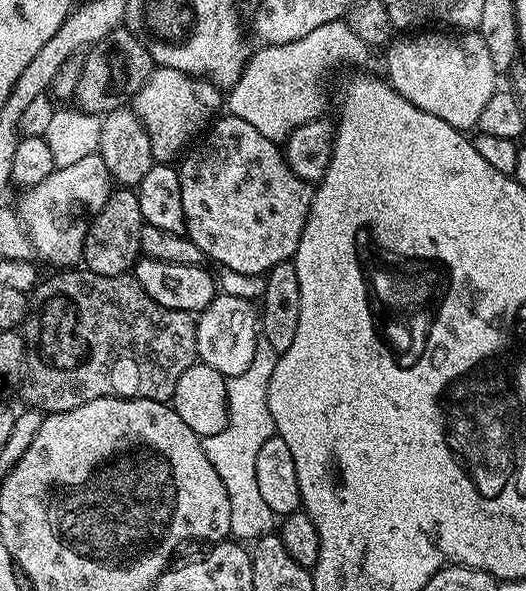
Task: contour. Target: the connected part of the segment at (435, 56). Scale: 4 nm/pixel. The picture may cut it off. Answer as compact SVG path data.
M413 32L408 36L394 37L384 54L384 73L394 91L399 92L403 100L411 100L415 108L423 108L423 112L431 112L431 116L447 120L447 124L462 132L472 131L476 127L487 100L491 100L491 96L499 89L499 71L495 64L491 64L491 52L487 52L487 44L483 44L477 32Z

